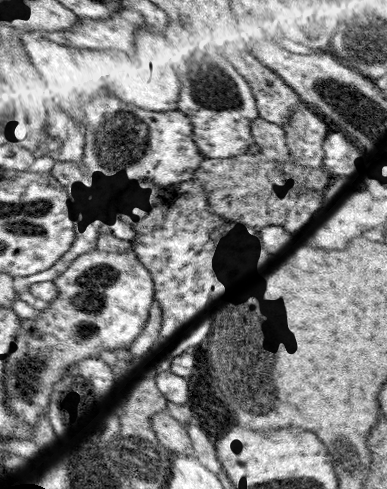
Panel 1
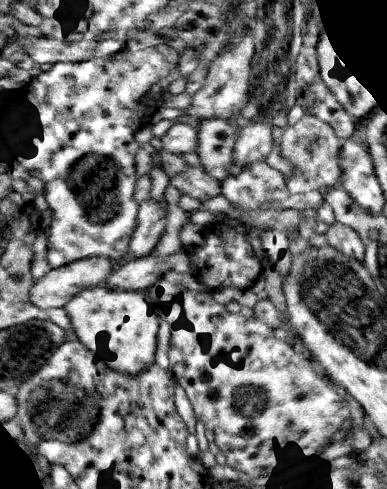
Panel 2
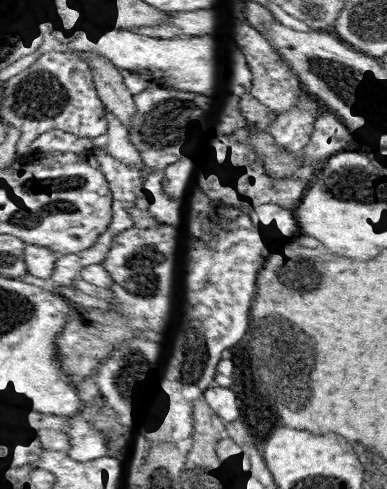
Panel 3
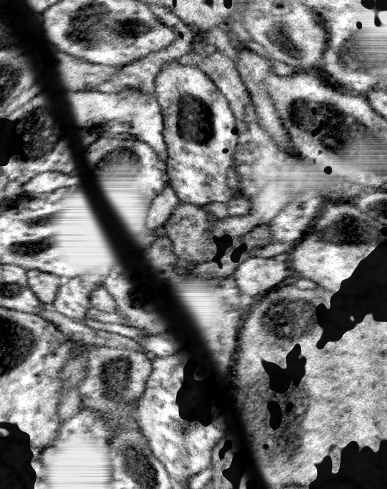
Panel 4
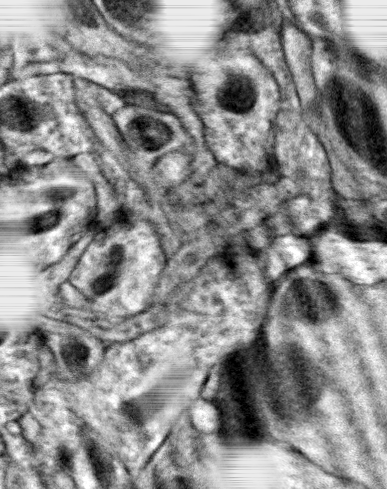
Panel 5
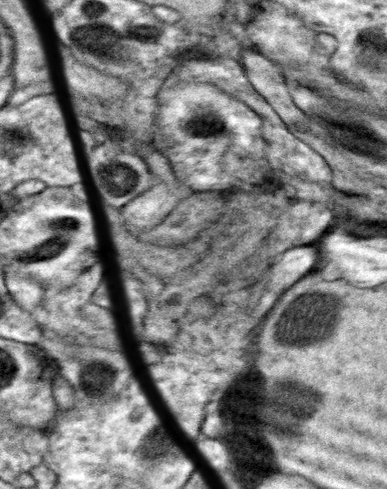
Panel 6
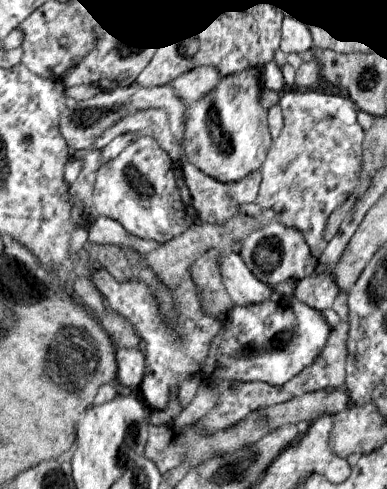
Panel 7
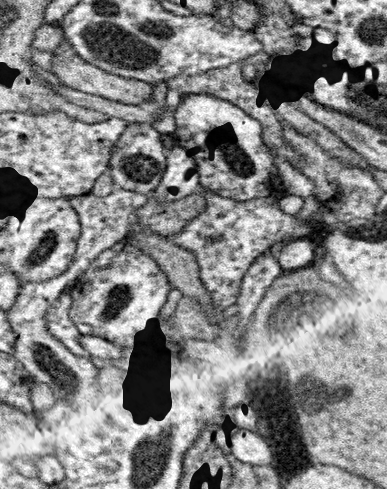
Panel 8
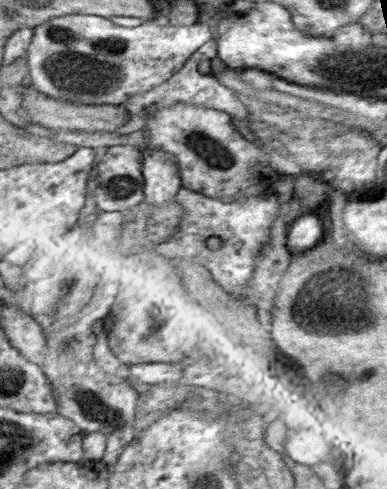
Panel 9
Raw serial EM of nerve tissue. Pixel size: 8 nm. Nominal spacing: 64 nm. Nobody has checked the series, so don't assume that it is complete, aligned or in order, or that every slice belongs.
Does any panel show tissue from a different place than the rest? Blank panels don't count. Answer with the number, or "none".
2

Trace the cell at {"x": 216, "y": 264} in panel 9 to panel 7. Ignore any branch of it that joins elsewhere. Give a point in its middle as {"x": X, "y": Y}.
{"x": 173, "y": 353}

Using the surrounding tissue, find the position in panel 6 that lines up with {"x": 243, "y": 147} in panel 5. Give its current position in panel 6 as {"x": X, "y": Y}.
{"x": 228, "y": 166}

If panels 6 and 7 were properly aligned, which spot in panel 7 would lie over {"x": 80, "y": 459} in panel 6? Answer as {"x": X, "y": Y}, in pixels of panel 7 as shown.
{"x": 11, "y": 89}

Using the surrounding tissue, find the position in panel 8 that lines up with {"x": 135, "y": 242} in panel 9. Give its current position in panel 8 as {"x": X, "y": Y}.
{"x": 137, "y": 227}

